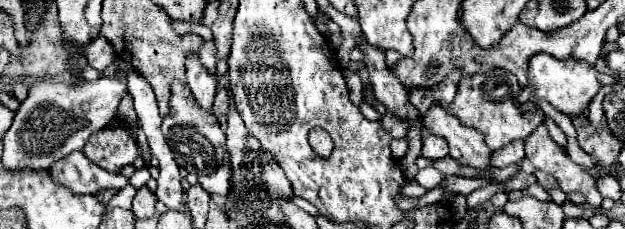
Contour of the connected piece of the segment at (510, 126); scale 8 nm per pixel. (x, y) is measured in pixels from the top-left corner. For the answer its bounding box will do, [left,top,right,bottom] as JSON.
[442,70,544,150]

